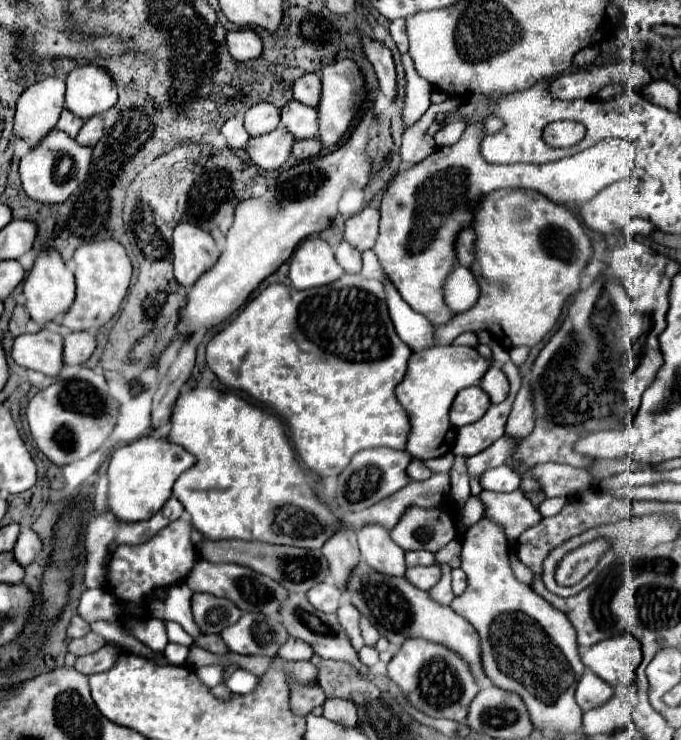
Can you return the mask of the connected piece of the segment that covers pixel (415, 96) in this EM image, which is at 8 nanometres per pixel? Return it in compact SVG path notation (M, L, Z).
M405 53L401 55L403 67L405 67L405 105L403 105L403 113L401 113L401 121L405 127L411 127L413 123L417 123L421 119L421 115L429 109L431 101L431 83L425 81L423 77L417 75L415 67L413 67L413 59Z

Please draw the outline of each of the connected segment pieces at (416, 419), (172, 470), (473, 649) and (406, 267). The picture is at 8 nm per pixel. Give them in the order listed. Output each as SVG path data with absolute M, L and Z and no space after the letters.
M431 347L417 351L409 359L407 375L397 387L397 399L411 419L411 433L407 441L407 451L417 459L441 457L453 449L455 427L449 421L449 407L455 395L463 387L479 385L483 373L491 367L491 361L481 357L475 347Z
M143 437L131 445L119 447L109 461L107 477L109 477L109 493L107 507L117 521L145 521L151 519L163 503L171 497L173 483L179 479L183 471L187 471L195 463L195 457L187 453L183 447L169 443L167 439Z
M361 561L359 569L355 569L355 575L351 575L351 581L347 583L345 595L359 609L359 613L365 615L375 625L375 629L395 647L401 647L401 643L409 637L427 637L433 643L441 643L457 651L471 665L479 685L489 685L481 671L481 647L477 631L451 607L431 601L427 591L417 589L405 577L383 577L383 573L373 573L373 569Z
M471 123L461 139L451 147L439 147L429 157L425 157L421 163L397 173L389 187L383 193L381 199L381 225L379 225L379 237L373 247L377 253L385 273L389 275L391 283L399 289L405 303L411 305L417 313L423 313L429 317L435 325L445 325L445 321L451 321L455 313L445 305L443 299L443 283L447 275L453 271L457 257L455 257L455 241L463 227L473 225L475 209L479 207L479 201L485 193L491 193L495 189L533 189L537 193L543 193L553 203L559 203L571 211L575 211L581 203L587 203L591 197L595 197L601 189L607 185L621 181L631 175L635 165L635 147L623 139L605 139L591 149L585 149L565 161L555 163L534 164L534 163L513 163L513 165L493 165L487 163L479 151L479 145L485 137L483 123Z

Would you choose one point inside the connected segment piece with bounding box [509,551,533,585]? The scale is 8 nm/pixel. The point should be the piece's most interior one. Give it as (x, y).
(523, 574)

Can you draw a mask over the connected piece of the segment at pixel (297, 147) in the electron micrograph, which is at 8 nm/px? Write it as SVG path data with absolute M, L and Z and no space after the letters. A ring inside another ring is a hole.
M313 137L313 139L303 139L303 141L295 141L293 145L293 157L303 161L303 159L311 159L311 157L317 157L323 149L323 143Z

